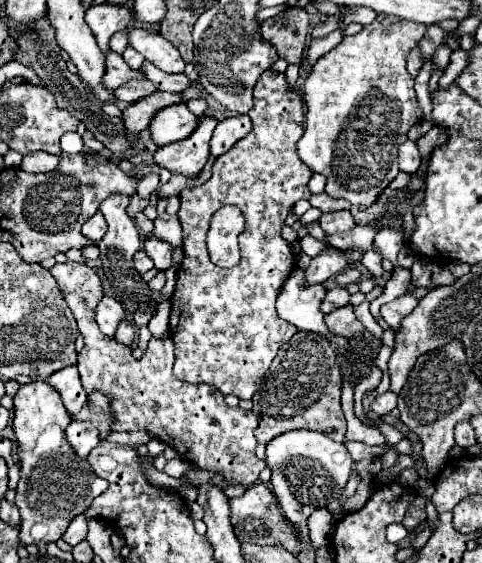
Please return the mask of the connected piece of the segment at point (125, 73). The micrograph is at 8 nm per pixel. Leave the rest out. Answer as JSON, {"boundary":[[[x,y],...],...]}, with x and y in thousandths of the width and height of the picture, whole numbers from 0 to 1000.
{"boundary":[[[224,92],[224,99],[220,99],[220,131],[216,131],[212,146],[228,160],[241,160],[241,156],[249,156],[253,149],[261,149],[274,139],[299,139],[299,128],[295,124],[274,124],[257,110],[253,99],[245,99],[241,92]]]}

